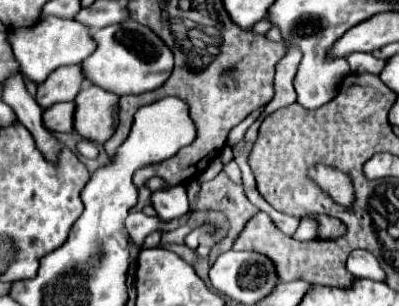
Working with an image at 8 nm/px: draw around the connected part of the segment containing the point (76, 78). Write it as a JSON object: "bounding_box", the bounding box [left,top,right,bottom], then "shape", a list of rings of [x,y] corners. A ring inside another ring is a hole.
{"bounding_box":[36,66,82,108],"shape":[[[74,66],[56,68],[36,90],[36,102],[40,108],[50,108],[56,102],[70,102],[76,98],[82,86],[82,72]]]}

